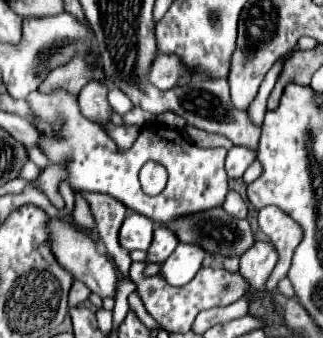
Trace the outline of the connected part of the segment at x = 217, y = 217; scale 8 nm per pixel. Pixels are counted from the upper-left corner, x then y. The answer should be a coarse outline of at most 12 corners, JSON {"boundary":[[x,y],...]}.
{"boundary":[[223,208],[167,226],[179,242],[241,256],[255,242],[249,222]]}

